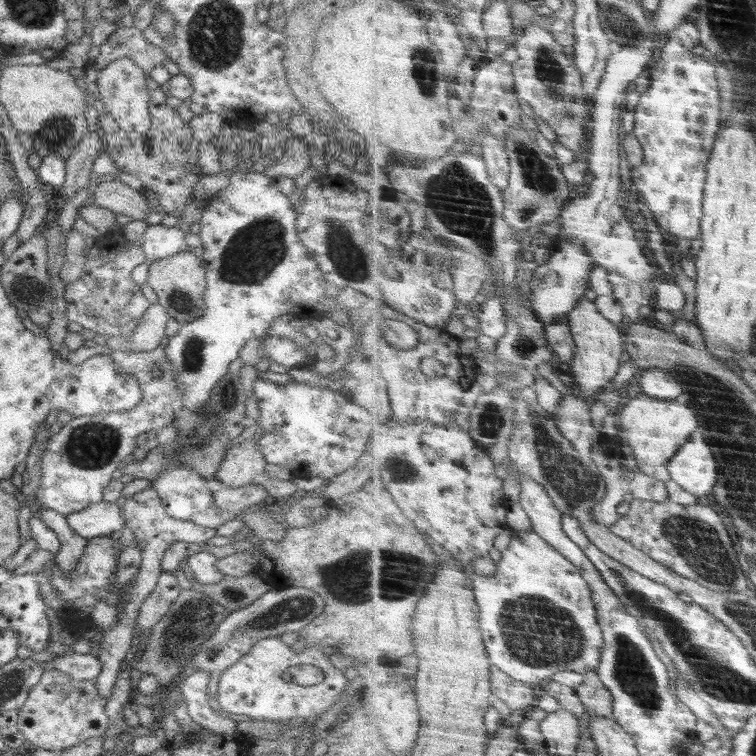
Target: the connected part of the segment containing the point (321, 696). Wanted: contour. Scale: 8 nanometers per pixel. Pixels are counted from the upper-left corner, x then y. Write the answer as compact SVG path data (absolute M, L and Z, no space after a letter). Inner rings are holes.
M279 636L263 638L254 644L236 664L229 666L222 672L219 678L217 700L220 709L232 714L250 716L253 720L269 721L295 721L298 724L306 720L315 720L316 716L328 710L332 704L338 702L338 698L346 696L348 684L360 678L346 678L354 672L354 676L360 673L354 670L346 670L348 666L342 666L340 661L332 662L333 658L315 647L304 646L301 652L292 651L291 646L280 641ZM311 664L324 671L324 680L320 684L302 686L293 682L286 682L281 676L291 666Z

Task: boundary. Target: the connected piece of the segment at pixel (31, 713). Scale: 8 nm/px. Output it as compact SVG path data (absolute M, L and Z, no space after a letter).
M47 667L40 682L29 690L17 725L26 743L59 753L90 738L104 737L109 721L104 711L107 699L108 696L102 698L99 695L95 679L74 680L59 670Z

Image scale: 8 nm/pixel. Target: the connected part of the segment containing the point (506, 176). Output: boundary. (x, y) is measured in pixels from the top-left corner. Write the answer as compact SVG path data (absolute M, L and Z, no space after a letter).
M484 136L482 144L484 144L482 153L485 155L490 178L502 192L505 192L509 187L512 170L510 156L506 154L506 146L494 136Z

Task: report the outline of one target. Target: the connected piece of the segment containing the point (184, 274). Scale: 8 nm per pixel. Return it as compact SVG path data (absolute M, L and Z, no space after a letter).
M197 251L181 252L149 264L147 283L152 288L152 294L157 295L158 303L165 309L167 315L180 325L202 317L204 311L202 300L207 287L207 278L201 264Z

